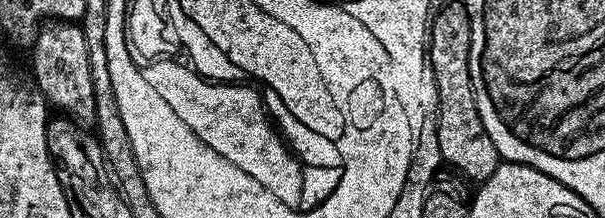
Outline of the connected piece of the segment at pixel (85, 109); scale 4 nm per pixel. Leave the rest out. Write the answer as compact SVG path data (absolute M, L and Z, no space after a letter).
M50 21L39 30L32 44L34 51L34 84L42 90L47 104L55 112L79 125L93 124L96 96L92 93L92 72L88 65L88 45L81 26L74 21Z

